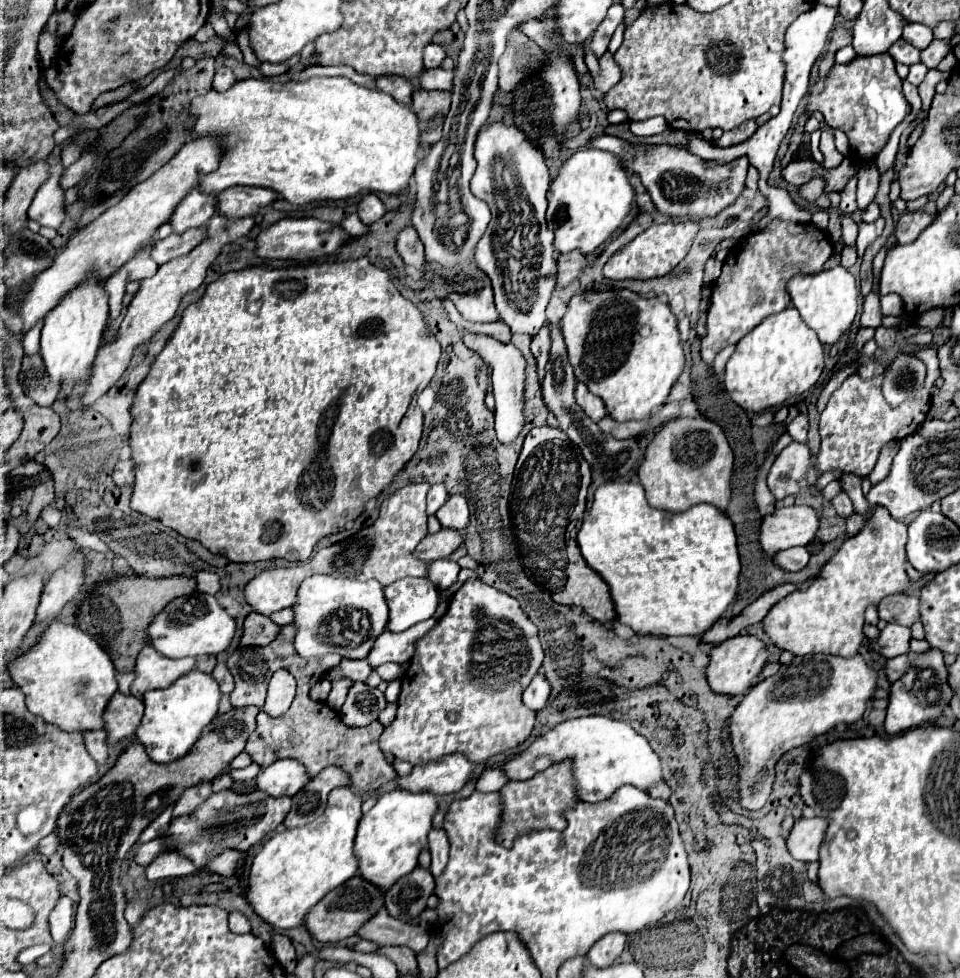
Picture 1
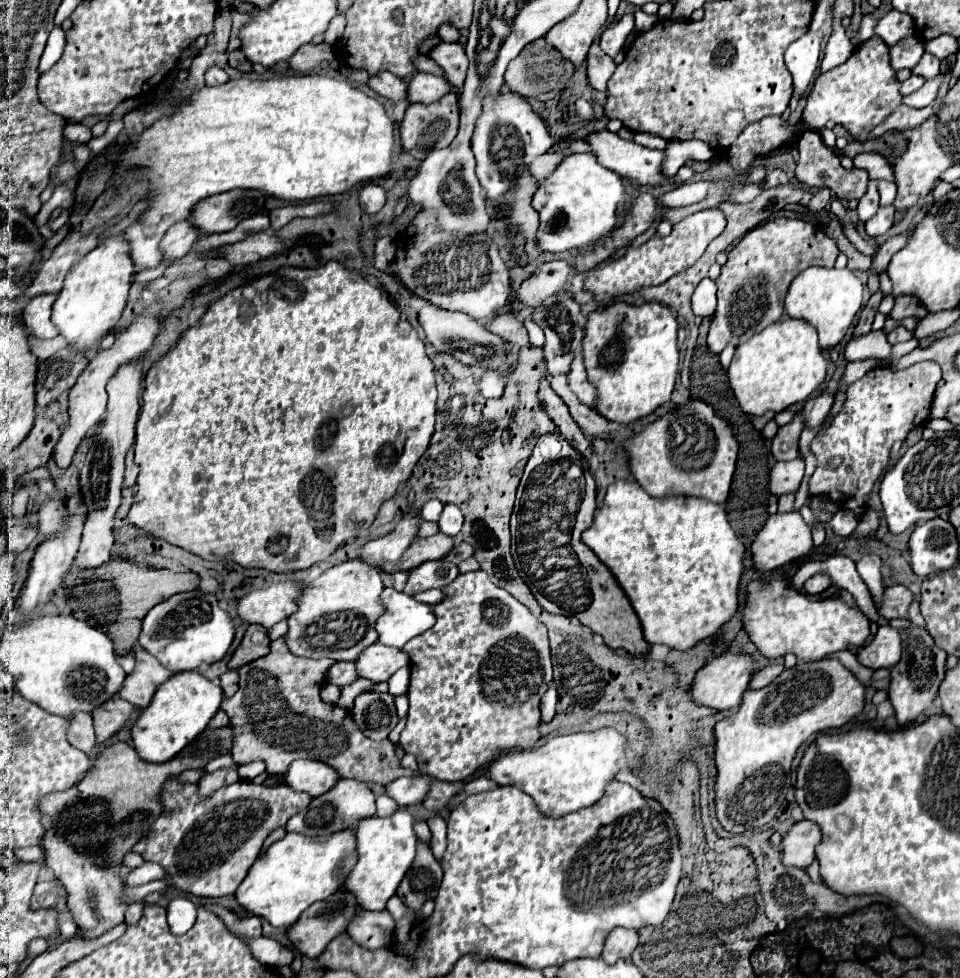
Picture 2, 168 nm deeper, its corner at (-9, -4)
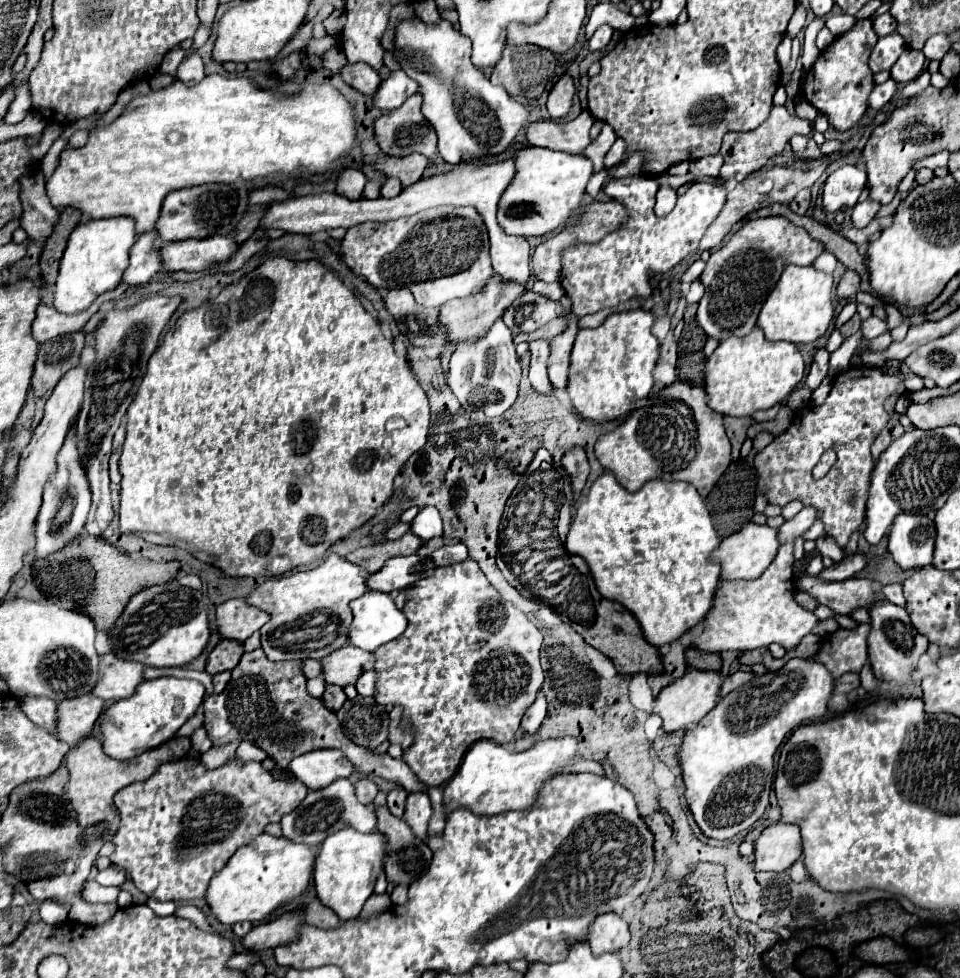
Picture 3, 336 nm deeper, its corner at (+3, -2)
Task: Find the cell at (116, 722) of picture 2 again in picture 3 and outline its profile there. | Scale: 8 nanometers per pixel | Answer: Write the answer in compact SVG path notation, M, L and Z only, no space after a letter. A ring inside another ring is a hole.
M88 694L76 700L64 700L58 706L60 706L60 732L56 732L56 738L64 740L70 746L76 746L90 734L94 722L102 714L104 700Z

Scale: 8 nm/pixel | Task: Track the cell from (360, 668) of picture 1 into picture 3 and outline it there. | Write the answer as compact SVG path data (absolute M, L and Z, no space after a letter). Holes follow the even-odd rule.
M304 660L304 676L306 678L318 678L318 676L322 676L322 664L320 664L320 660Z

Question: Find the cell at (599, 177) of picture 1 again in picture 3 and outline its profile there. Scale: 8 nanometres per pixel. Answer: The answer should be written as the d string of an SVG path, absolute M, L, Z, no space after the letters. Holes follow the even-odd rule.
M528 146L516 156L516 176L512 186L500 198L498 222L504 232L512 236L546 236L558 228L568 226L586 196L586 186L594 174L592 162L586 156L572 156L568 152Z

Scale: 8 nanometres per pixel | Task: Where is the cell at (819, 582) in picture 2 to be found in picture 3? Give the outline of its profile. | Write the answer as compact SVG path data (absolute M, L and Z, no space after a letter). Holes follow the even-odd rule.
M862 554L846 556L842 562L830 566L830 568L824 568L820 572L820 578L822 580L844 580L844 578L856 576L864 566L866 566L866 558Z

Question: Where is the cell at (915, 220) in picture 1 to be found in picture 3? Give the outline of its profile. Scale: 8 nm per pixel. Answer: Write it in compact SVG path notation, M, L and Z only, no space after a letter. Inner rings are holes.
M846 270L846 274L842 276L842 280L840 280L838 288L836 288L836 296L840 300L850 298L850 296L854 296L858 292L858 288L860 288L860 274L854 272L854 270Z

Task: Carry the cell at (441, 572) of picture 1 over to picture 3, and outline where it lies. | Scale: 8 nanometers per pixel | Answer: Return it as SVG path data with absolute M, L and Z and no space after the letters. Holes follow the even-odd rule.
M420 554L404 556L404 558L392 558L384 568L368 578L368 588L376 588L382 592L402 590L422 578L432 576L436 570L436 564L430 558L424 558Z

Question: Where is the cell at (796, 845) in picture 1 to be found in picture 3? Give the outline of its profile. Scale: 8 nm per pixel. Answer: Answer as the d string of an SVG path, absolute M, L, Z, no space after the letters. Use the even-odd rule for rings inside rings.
M776 822L756 840L756 870L784 872L802 856L802 838L796 824Z

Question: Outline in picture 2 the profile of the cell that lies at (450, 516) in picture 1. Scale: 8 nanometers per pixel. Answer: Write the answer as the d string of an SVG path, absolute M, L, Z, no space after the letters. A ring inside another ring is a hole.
M454 504L444 506L444 510L442 510L440 518L438 518L438 530L442 534L454 538L462 530L462 524L464 524L464 516L462 516L460 508L454 506Z

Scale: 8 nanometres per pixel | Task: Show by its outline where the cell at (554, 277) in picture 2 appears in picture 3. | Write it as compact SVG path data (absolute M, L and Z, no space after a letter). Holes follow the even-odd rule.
M496 274L492 278L492 282L488 282L480 292L468 296L468 298L456 298L450 300L442 306L440 310L440 324L444 324L448 328L448 336L452 340L452 344L460 344L460 342L472 342L478 340L480 336L484 336L484 332L498 320L502 318L504 310L516 300L520 298L524 292L528 290L526 284L516 284L512 280L504 282L500 280Z

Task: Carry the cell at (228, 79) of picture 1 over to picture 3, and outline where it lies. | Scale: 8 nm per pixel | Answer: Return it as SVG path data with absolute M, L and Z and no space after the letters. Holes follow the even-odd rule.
M198 52L190 54L188 58L182 60L182 64L178 66L178 72L176 72L178 80L182 80L184 84L196 84L200 80L204 80L204 64L202 64L202 58Z

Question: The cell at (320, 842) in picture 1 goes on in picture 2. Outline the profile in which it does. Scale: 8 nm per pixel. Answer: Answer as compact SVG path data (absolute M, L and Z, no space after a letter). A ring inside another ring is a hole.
M354 828L336 832L322 842L310 842L310 838L304 834L288 832L284 838L276 840L264 854L258 856L234 896L248 914L260 916L276 928L288 928L308 906L318 900L326 900L342 886L340 878L334 876L334 870L340 864L344 874L350 872L356 864Z

